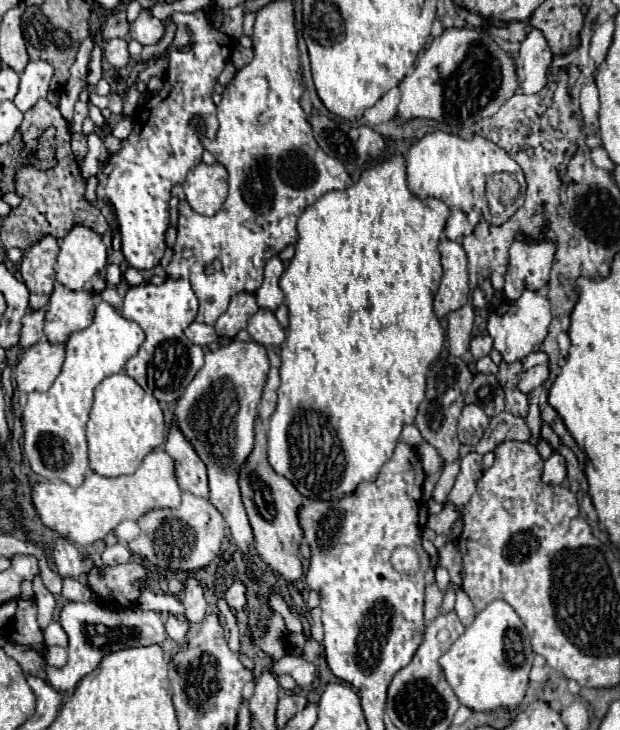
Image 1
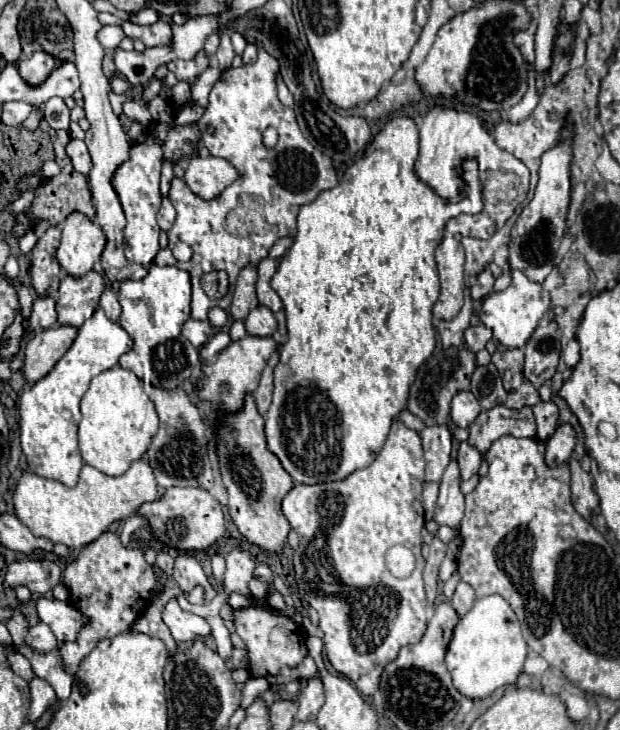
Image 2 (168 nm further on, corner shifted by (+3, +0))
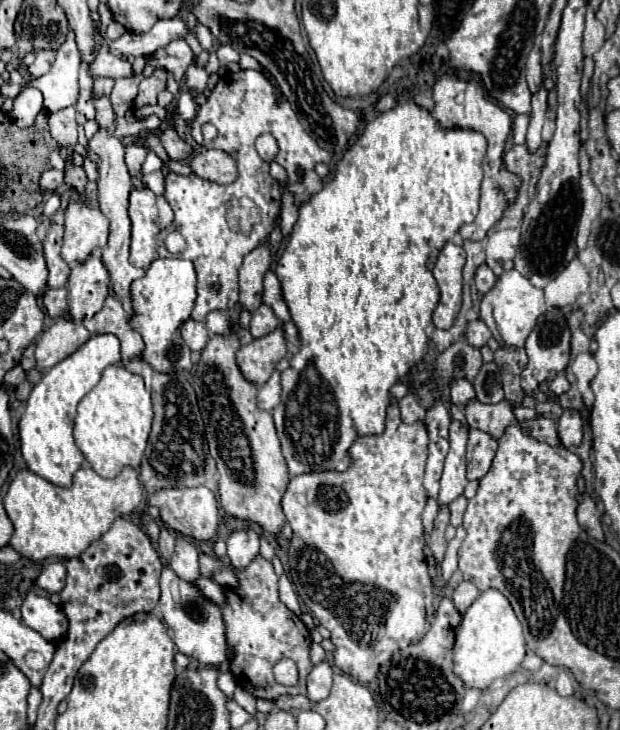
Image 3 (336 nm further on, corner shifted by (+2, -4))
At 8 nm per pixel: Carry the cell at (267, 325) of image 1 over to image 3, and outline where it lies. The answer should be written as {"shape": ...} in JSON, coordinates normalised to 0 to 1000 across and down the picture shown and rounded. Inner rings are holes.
{"shape":[[[423,416],[416,425],[406,427],[406,441],[403,441],[403,458],[410,463],[419,463],[419,460],[429,460],[435,458],[439,452],[445,452],[452,447],[452,438],[445,436],[445,430],[439,427],[435,419]]]}

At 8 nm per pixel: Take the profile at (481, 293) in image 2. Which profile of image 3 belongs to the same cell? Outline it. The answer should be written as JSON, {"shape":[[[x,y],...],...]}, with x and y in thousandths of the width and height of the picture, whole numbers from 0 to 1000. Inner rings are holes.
{"shape":[[[777,362],[777,364],[768,370],[768,395],[771,395],[771,400],[774,400],[774,403],[784,403],[797,389],[800,389],[797,373],[794,373],[784,362]]]}

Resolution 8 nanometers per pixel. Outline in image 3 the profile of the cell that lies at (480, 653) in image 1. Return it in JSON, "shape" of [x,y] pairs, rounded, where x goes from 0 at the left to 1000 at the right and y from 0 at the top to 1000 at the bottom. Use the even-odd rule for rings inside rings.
{"shape":[[[800,805],[774,811],[761,830],[745,844],[735,860],[732,882],[732,921],[758,942],[787,942],[797,932],[832,921],[845,904],[848,879],[842,871],[842,855],[832,847],[823,825]]]}

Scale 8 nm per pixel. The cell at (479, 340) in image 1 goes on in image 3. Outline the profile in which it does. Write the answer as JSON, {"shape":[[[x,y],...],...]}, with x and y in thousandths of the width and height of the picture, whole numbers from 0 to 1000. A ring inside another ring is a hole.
{"shape":[[[765,438],[765,441],[755,441],[755,449],[752,449],[752,466],[768,474],[768,477],[777,477],[787,466],[790,466],[790,452],[787,447],[777,441],[777,438]]]}

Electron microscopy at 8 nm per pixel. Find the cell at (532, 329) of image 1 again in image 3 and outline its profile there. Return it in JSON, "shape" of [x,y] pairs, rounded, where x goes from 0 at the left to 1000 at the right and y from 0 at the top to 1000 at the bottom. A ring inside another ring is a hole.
{"shape":[[[835,370],[810,373],[800,392],[790,400],[784,400],[774,414],[774,436],[784,441],[794,460],[810,474],[829,474],[829,477],[845,474],[848,460],[858,455],[868,433],[877,427],[881,427],[877,400],[871,395],[858,392]]]}

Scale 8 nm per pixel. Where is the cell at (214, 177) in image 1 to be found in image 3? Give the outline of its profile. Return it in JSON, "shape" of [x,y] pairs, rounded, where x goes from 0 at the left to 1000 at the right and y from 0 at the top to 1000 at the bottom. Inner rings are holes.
{"shape":[[[348,203],[319,208],[306,222],[306,227],[316,241],[348,252],[371,252],[384,241],[381,219],[368,208],[348,205]]]}

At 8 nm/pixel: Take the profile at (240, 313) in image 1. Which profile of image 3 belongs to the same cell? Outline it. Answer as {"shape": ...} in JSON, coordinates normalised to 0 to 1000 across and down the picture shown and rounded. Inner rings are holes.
{"shape":[[[432,326],[410,340],[390,359],[387,367],[387,416],[390,422],[410,427],[423,416],[423,384],[435,370],[439,345]]]}

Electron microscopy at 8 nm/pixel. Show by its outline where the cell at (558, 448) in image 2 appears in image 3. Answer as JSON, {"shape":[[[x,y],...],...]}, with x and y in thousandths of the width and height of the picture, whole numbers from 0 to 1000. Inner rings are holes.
{"shape":[[[910,562],[910,567],[900,575],[900,595],[906,603],[906,611],[932,611],[939,603],[939,573],[932,562]]]}

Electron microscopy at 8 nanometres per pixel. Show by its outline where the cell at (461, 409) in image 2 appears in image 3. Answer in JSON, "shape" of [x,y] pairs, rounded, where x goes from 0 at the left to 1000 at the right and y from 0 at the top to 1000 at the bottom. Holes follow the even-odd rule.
{"shape":[[[739,518],[739,521],[732,521],[732,523],[726,526],[726,545],[729,545],[732,553],[748,556],[748,553],[758,551],[761,545],[768,545],[768,540],[765,540],[761,526],[758,526],[752,518]]]}

